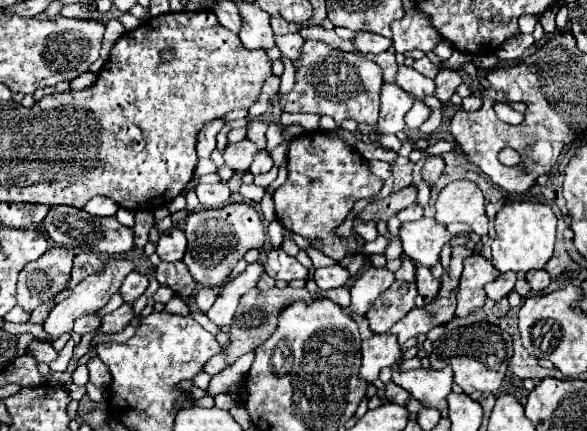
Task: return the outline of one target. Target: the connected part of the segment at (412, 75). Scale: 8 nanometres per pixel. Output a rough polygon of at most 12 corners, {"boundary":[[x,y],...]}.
{"boundary":[[401,65],[397,85],[415,99],[435,95],[435,81]]}

